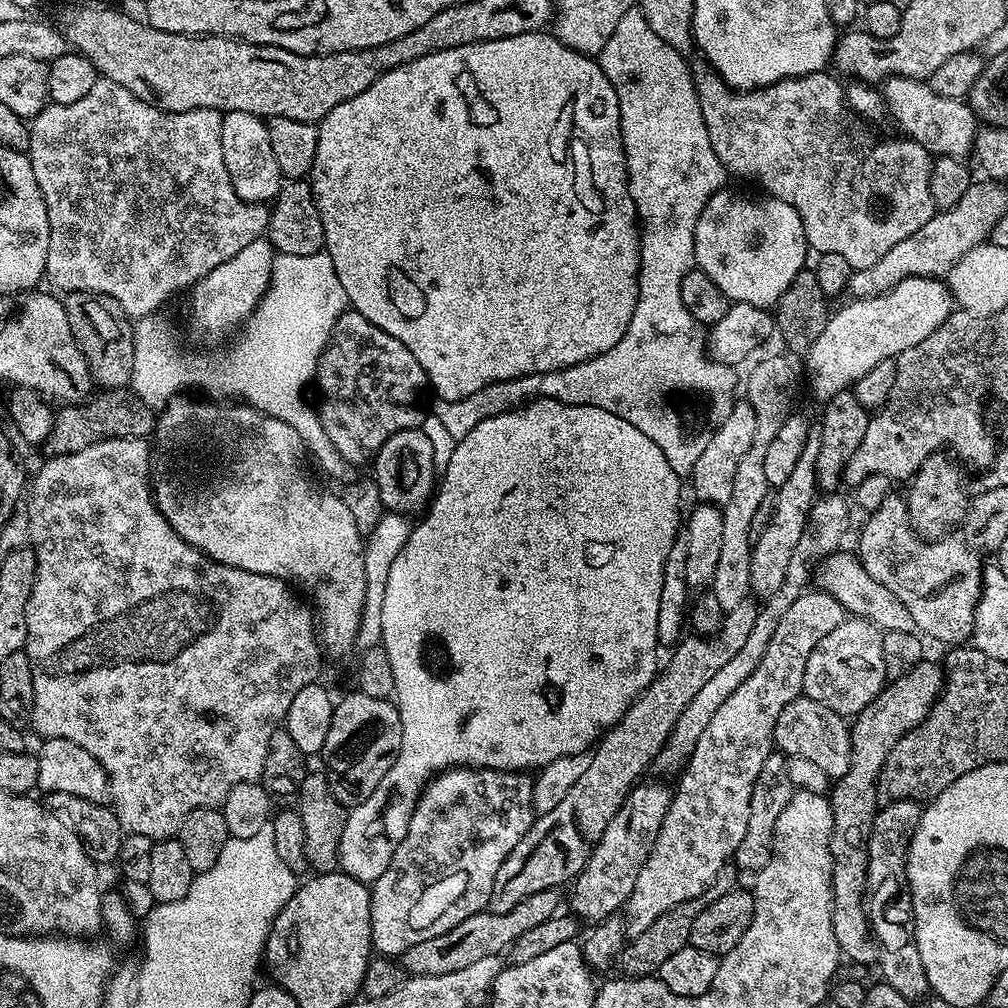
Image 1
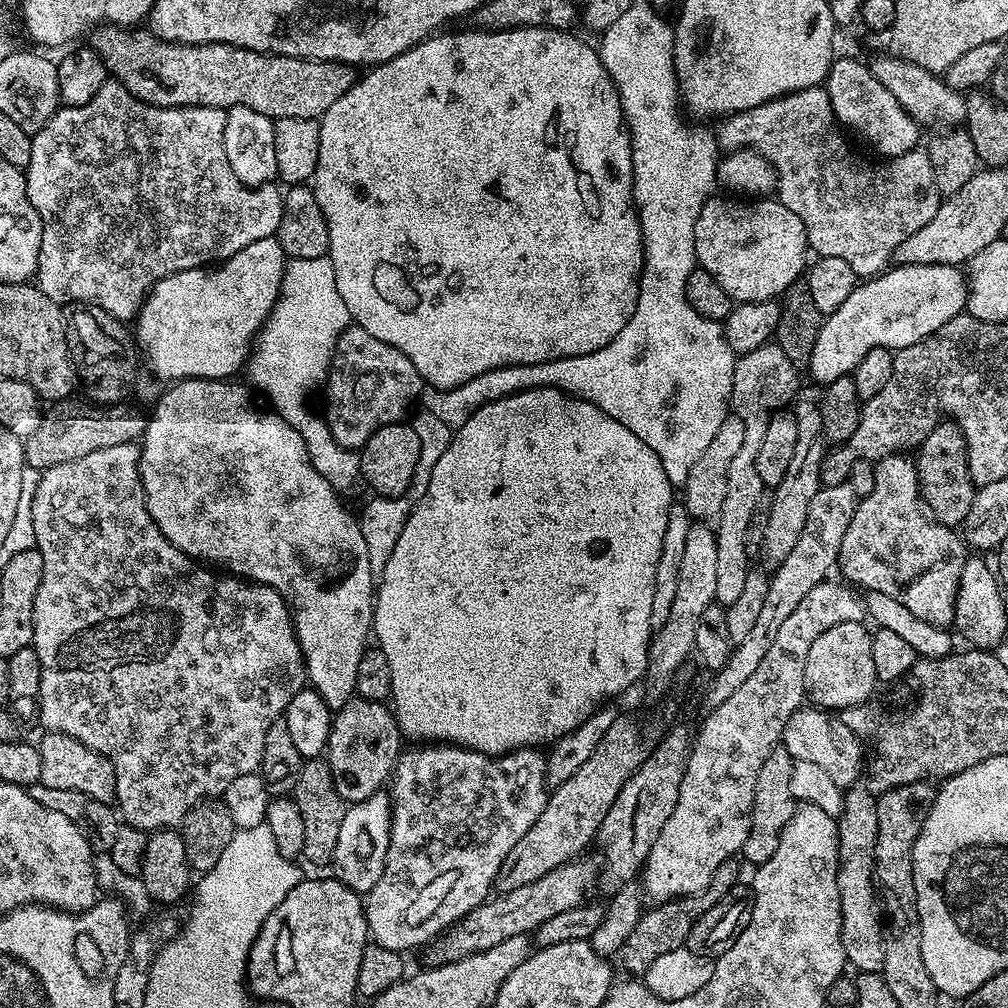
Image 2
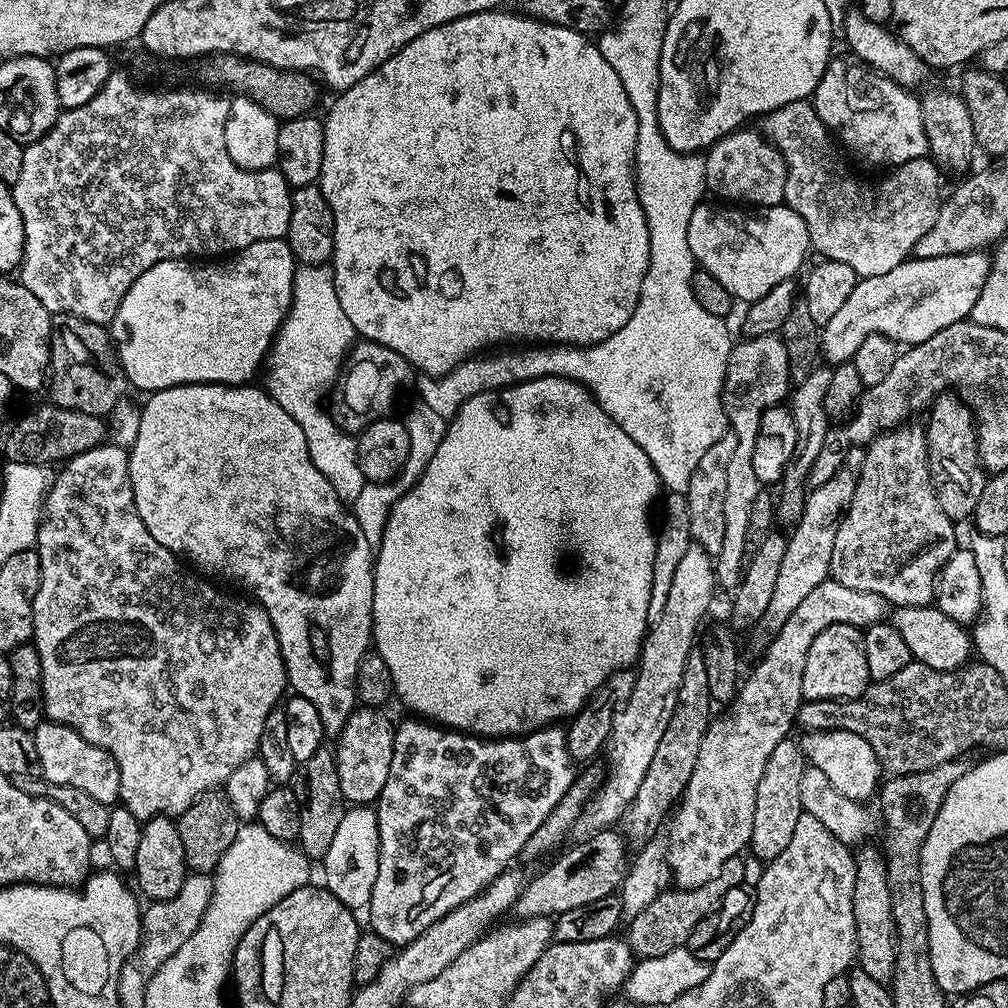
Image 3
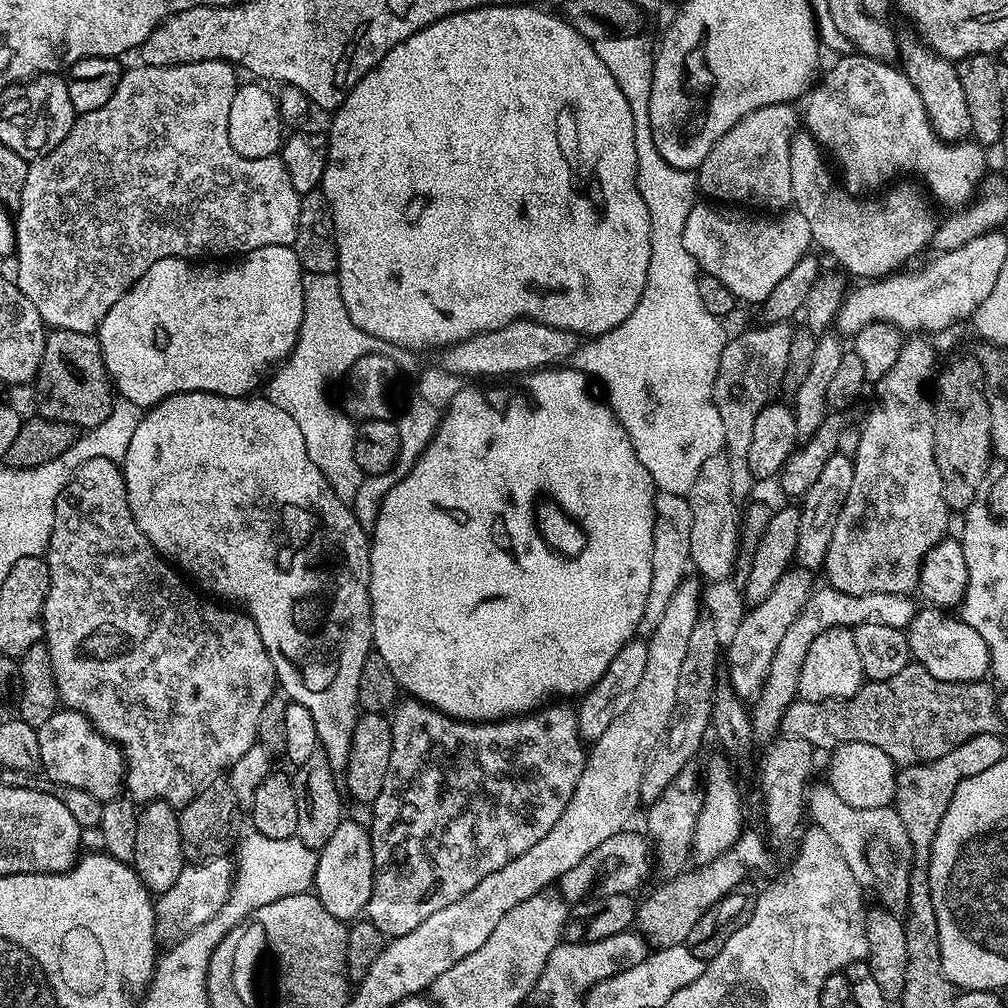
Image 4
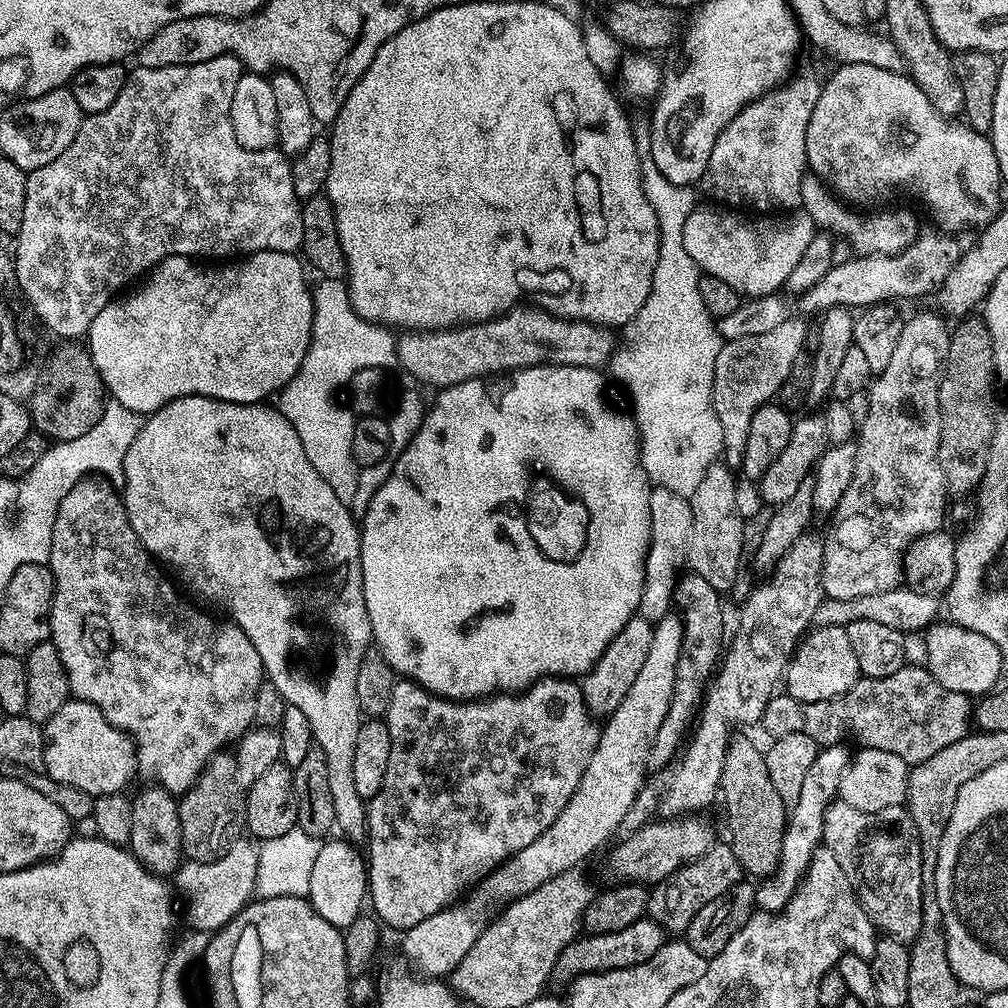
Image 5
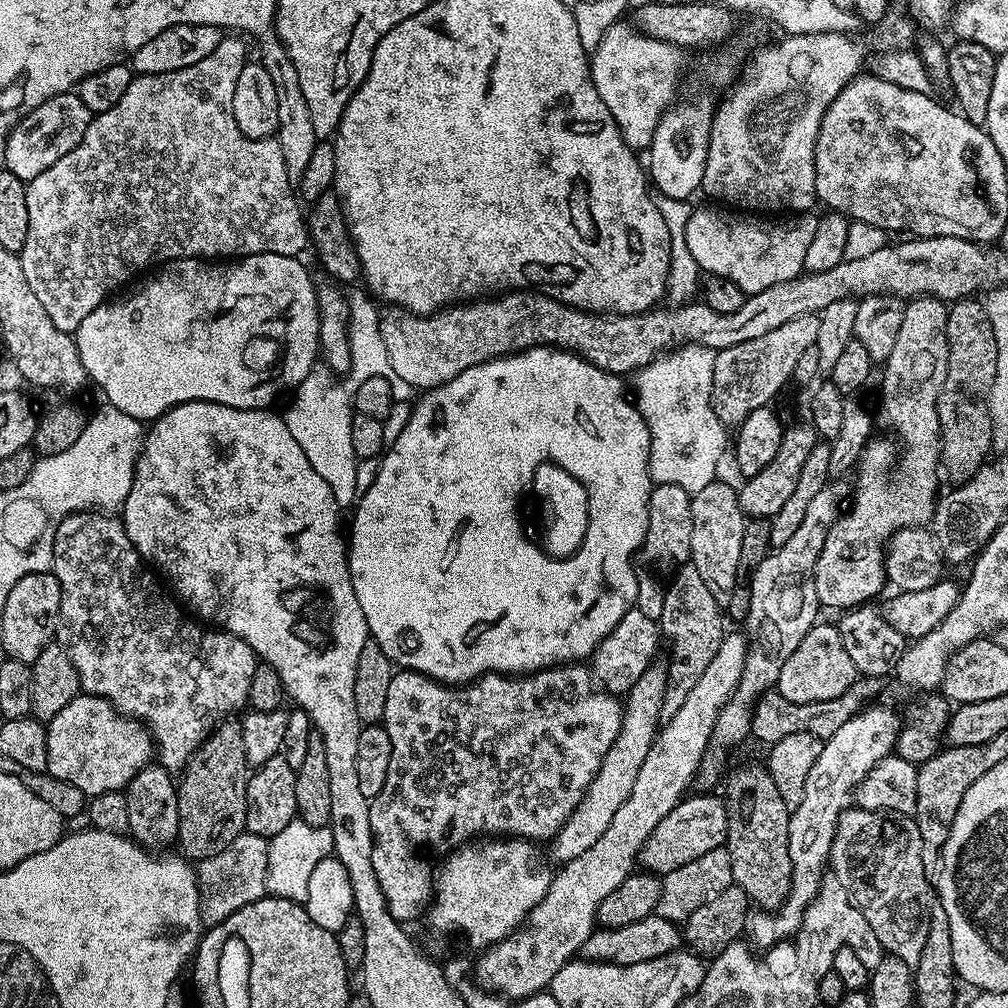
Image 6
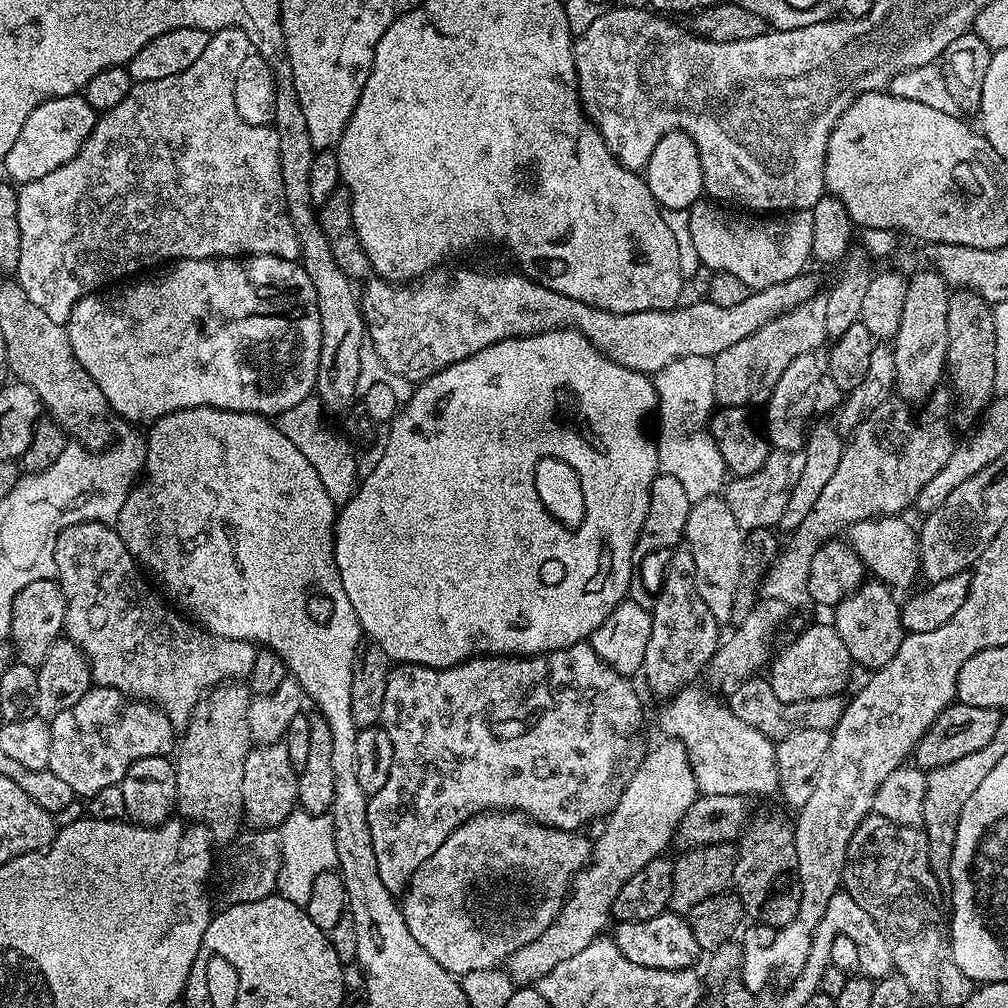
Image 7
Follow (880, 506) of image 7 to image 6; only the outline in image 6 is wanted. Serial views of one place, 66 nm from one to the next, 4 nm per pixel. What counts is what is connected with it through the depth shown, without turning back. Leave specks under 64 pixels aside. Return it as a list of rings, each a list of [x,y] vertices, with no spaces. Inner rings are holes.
[[[829,482],[814,497],[806,509],[806,515],[798,530],[782,546],[773,548],[768,557],[751,573],[748,584],[748,617],[744,620],[748,649],[746,662],[742,666],[742,678],[734,694],[720,707],[712,730],[711,743],[724,748],[732,742],[749,739],[752,730],[752,707],[765,692],[775,689],[778,674],[786,666],[786,658],[798,650],[802,638],[818,622],[822,609],[818,594],[814,590],[814,566],[822,546],[826,543],[826,534],[836,521],[846,500],[844,488],[836,482]]]

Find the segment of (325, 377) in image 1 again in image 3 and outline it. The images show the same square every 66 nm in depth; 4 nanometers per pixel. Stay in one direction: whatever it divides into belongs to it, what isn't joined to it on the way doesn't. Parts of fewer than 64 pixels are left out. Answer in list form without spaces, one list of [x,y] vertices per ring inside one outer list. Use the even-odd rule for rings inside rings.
[[[361,339],[353,343],[344,358],[344,367],[336,378],[330,393],[330,411],[332,421],[343,432],[360,433],[375,420],[383,420],[396,404],[400,391],[413,379],[414,369],[402,354],[390,350],[373,340]],[[412,376],[412,377],[411,377]]]

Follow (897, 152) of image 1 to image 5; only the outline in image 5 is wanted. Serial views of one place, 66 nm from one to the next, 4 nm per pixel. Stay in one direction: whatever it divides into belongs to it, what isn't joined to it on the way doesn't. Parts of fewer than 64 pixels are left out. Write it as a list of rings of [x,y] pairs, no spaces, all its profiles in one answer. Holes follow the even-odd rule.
[[[805,175],[802,182],[803,211],[810,214],[817,229],[823,230],[841,241],[848,240],[853,253],[862,256],[892,256],[896,252],[906,250],[918,235],[916,216],[912,212],[880,212],[877,216],[859,216],[859,211],[845,206],[833,196],[817,176]]]

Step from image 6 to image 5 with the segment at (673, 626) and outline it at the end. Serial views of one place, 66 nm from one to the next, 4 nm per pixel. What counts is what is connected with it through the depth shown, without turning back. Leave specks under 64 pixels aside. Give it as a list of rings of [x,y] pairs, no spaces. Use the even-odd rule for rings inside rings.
[[[684,574],[676,582],[674,604],[684,627],[682,654],[678,658],[678,670],[674,674],[674,694],[670,698],[670,710],[666,710],[666,719],[658,730],[658,738],[654,738],[650,761],[653,769],[677,759],[685,743],[686,733],[693,727],[710,687],[710,681],[721,663],[722,653],[726,648],[726,632],[724,636],[724,608],[720,605],[720,600],[721,593],[716,592],[714,586],[706,582],[706,578]]]

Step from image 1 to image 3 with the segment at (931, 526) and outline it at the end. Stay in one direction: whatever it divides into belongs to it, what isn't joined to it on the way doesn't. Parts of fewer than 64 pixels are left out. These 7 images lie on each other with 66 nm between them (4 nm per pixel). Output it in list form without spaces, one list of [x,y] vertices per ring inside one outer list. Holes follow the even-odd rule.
[[[951,390],[940,393],[932,401],[927,416],[924,441],[928,444],[928,469],[940,511],[946,513],[953,522],[961,522],[967,516],[968,519],[975,517],[978,498],[982,498],[986,479],[986,469],[980,463],[976,441],[976,417]]]

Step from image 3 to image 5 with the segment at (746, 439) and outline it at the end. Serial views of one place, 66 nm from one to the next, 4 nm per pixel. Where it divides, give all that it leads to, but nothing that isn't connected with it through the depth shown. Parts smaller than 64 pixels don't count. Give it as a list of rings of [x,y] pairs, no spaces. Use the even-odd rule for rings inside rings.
[[[790,318],[766,334],[738,338],[721,343],[718,362],[714,366],[712,405],[722,425],[723,463],[733,470],[743,469],[746,438],[750,436],[750,422],[763,404],[769,403],[786,382],[794,362],[801,359],[804,343],[809,343],[808,324],[804,318]]]

